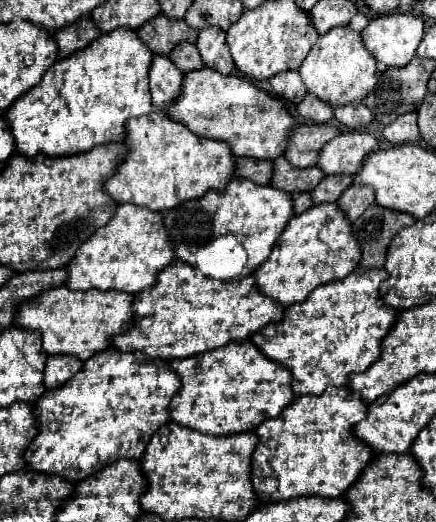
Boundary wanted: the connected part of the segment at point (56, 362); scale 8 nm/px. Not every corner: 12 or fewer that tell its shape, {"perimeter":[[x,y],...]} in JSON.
{"perimeter":[[70,355],[50,357],[44,369],[46,389],[58,389],[82,369]]}

